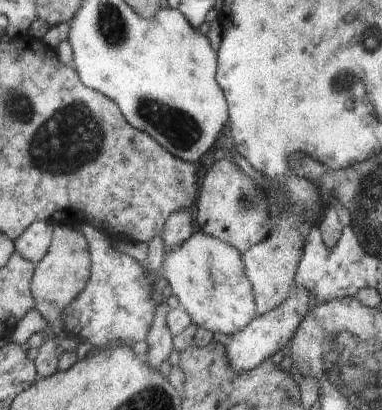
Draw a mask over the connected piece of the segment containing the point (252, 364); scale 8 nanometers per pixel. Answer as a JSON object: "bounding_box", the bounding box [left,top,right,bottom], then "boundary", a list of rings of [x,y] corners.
{"bounding_box":[226,288,313,371],"boundary":[[[294,288],[281,307],[277,307],[263,316],[257,316],[249,326],[232,335],[229,345],[226,346],[229,350],[230,364],[239,371],[251,371],[280,349],[285,346],[288,348],[290,341],[295,338],[302,320],[309,314],[313,303],[307,290]]]}

